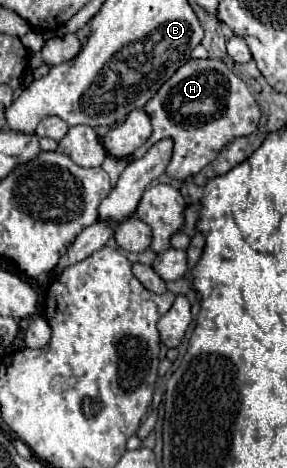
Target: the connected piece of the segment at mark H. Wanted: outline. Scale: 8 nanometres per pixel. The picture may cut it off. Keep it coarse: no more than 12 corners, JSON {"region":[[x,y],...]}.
{"region":[[187,60],[147,102],[151,138],[173,140],[187,180],[259,124],[221,60]]}

